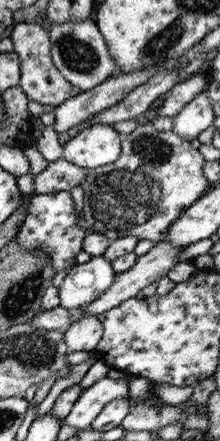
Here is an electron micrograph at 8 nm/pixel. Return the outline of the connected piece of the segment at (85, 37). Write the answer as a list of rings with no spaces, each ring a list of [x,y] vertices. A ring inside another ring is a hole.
[[[92,19],[52,23],[50,31],[47,32],[51,61],[65,80],[74,87],[79,87],[82,91],[92,89],[112,77],[117,70],[115,59],[112,59],[111,52],[108,51],[106,40]]]

